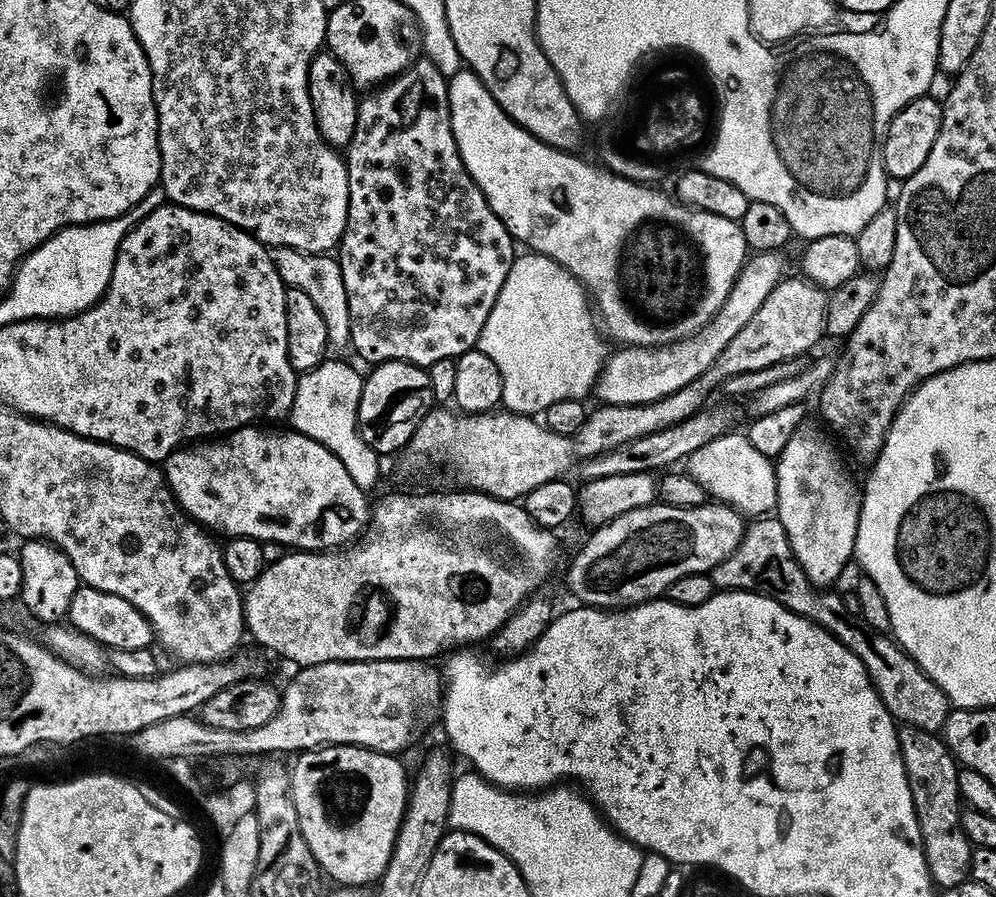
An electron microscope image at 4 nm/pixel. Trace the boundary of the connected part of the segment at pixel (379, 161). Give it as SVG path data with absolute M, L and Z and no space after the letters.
M420 58L400 76L389 79L383 87L368 95L372 94L373 96L363 97L360 100L358 126L352 145L346 149L350 206L348 228L338 249L338 261L345 279L352 319L352 348L368 363L368 366L389 364L391 360L397 360L407 364L417 364L419 368L427 370L443 360L456 360L479 345L482 330L486 330L486 322L506 286L506 278L516 260L518 248L507 226L500 221L498 214L494 214L490 202L484 197L482 190L466 170L464 159L460 157L458 142L454 138L452 129L450 84L442 73L427 58Z

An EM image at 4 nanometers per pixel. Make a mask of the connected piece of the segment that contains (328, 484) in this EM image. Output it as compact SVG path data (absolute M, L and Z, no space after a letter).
M256 426L241 428L215 442L185 446L168 457L168 485L181 508L197 524L213 533L221 532L224 538L248 536L268 546L285 544L288 547L285 549L309 554L340 550L359 541L365 535L364 527L367 524L369 527L374 512L370 504L368 508L365 489L358 487L354 478L346 474L346 466L342 466L342 462L338 462L338 458L330 454L326 446L306 438L298 431L259 432L258 429Z

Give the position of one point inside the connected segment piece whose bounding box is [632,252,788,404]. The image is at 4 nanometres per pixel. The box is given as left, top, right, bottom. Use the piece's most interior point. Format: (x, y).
(691, 360)

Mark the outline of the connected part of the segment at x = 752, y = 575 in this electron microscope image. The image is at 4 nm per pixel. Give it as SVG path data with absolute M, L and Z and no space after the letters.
M760 518L753 524L756 525L753 528L751 525L745 531L744 540L738 546L738 550L734 550L734 554L730 554L730 558L723 560L710 573L717 589L726 592L753 592L759 596L765 596L782 606L786 606L786 610L790 610L799 616L804 616L807 620L814 621L818 627L825 628L830 635L838 638L838 642L842 642L842 646L849 648L860 659L862 666L866 666L866 670L870 674L872 683L875 684L882 702L890 710L890 714L896 721L910 728L917 728L918 730L926 730L927 732L937 734L943 733L948 727L950 715L950 701L947 694L916 665L916 661L896 643L891 635L875 632L874 629L869 628L863 622L855 624L852 621L851 614L844 612L844 600L842 597L835 596L832 593L835 591L821 590L817 585L810 582L806 570L802 570L802 566L794 554L790 538L786 534L786 530L780 525L779 519Z

